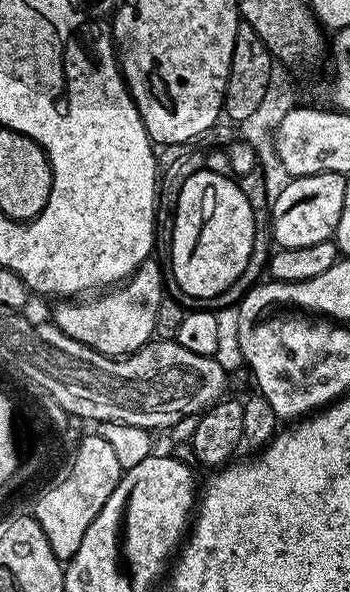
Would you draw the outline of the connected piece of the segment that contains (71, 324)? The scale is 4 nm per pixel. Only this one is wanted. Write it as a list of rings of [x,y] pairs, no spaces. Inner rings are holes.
[[[147,260],[125,282],[115,285],[97,296],[90,296],[85,300],[59,301],[62,303],[55,308],[52,322],[68,336],[72,336],[72,340],[76,340],[85,346],[91,346],[96,352],[111,356],[129,356],[154,338],[156,308],[160,308],[160,300],[163,296],[162,270],[154,263],[154,260]]]

